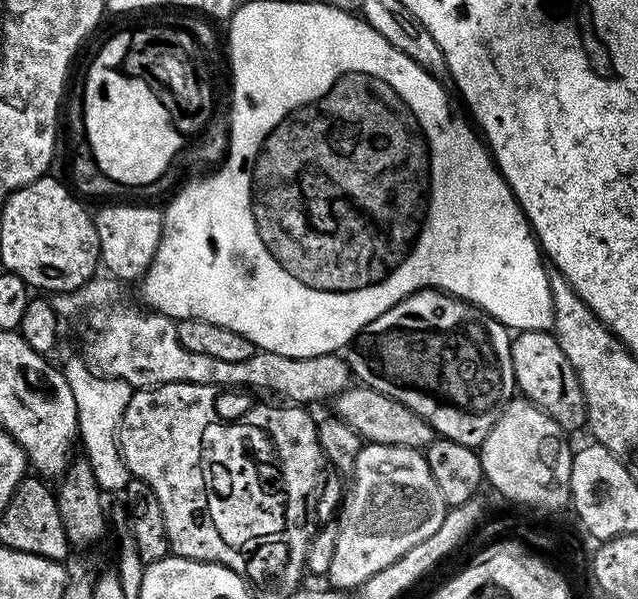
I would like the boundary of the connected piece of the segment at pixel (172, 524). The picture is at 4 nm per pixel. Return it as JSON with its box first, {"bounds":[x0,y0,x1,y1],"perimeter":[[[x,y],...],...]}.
{"bounds":[116,383,322,568],"perimeter":[[[164,383],[160,387],[140,389],[133,394],[117,428],[116,440],[131,476],[148,483],[156,497],[169,550],[179,559],[218,564],[228,559],[228,568],[232,563],[240,567],[240,543],[244,543],[244,539],[256,539],[256,535],[272,535],[272,531],[276,531],[276,523],[280,523],[280,503],[276,503],[276,499],[268,499],[268,495],[264,495],[260,487],[244,487],[244,483],[236,483],[236,487],[220,487],[220,483],[216,483],[216,495],[220,495],[220,491],[228,491],[228,495],[224,495],[224,499],[208,499],[208,487],[204,487],[204,479],[200,479],[200,471],[196,471],[196,459],[200,459],[200,431],[204,431],[204,427],[212,423],[212,395],[216,395],[216,403],[228,396],[230,403],[238,409],[238,421],[244,419],[244,415],[252,415],[252,419],[256,419],[260,427],[268,427],[268,431],[276,435],[276,443],[280,443],[280,455],[308,455],[312,471],[284,471],[284,475],[288,475],[288,511],[292,511],[292,519],[300,515],[300,525],[311,523],[309,507],[318,482],[322,479],[322,475],[316,472],[316,446],[322,443],[322,439],[318,436],[316,423],[308,413],[309,410],[303,406],[296,405],[294,415],[284,415],[284,405],[258,403],[250,396],[253,394],[244,389],[226,390],[223,387],[193,383]]]}

